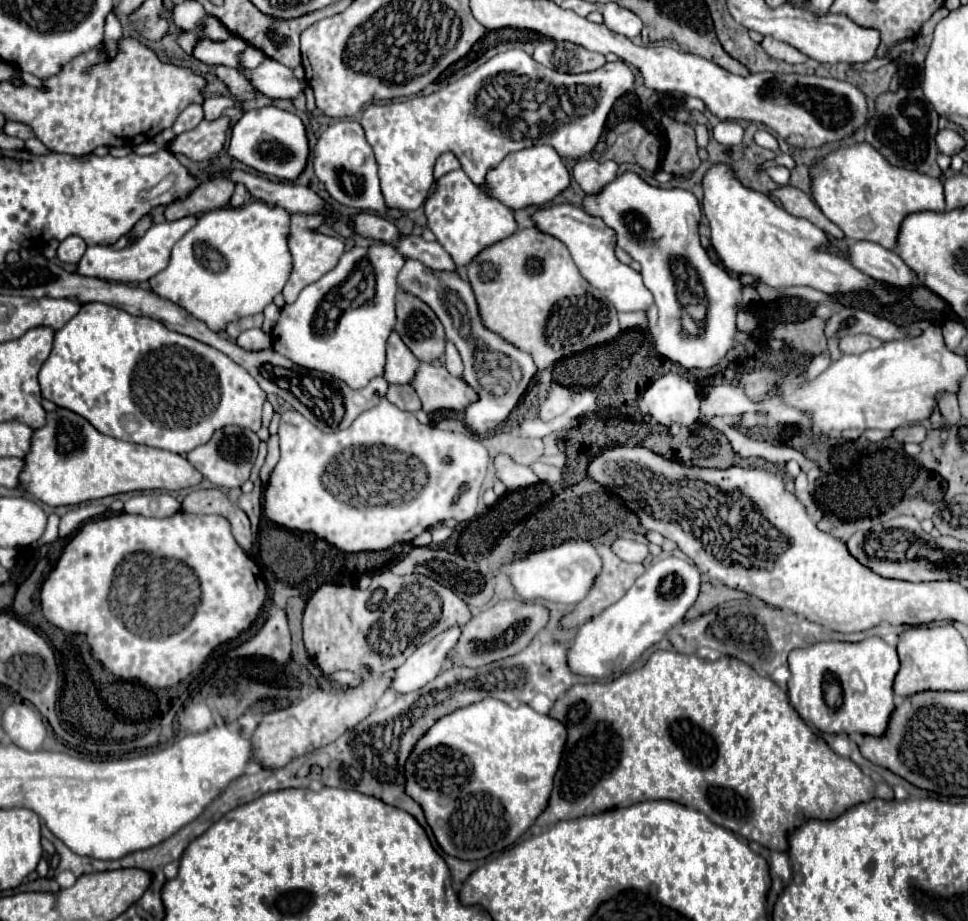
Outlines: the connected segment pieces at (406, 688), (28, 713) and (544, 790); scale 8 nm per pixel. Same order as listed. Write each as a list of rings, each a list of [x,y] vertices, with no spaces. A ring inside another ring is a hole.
[[[452,625],[452,629],[446,629],[444,633],[436,635],[432,641],[420,645],[408,657],[408,661],[394,671],[392,687],[400,693],[410,693],[430,683],[440,673],[448,657],[448,651],[452,651],[456,641],[460,639],[460,633],[462,629],[458,625]]]
[[[32,703],[8,705],[2,713],[2,727],[10,735],[12,743],[24,751],[38,751],[46,737],[42,715],[32,707]]]
[[[486,697],[484,701],[472,703],[464,709],[456,709],[456,711],[444,715],[440,721],[436,721],[436,725],[432,725],[432,729],[428,729],[428,733],[424,733],[424,737],[420,737],[420,741],[416,743],[416,749],[412,749],[412,753],[408,755],[408,765],[404,765],[404,777],[406,777],[404,793],[408,793],[408,797],[412,797],[424,809],[426,823],[430,825],[430,829],[432,829],[432,833],[444,853],[458,857],[458,859],[468,859],[468,861],[484,859],[494,853],[506,851],[536,821],[536,817],[546,809],[548,797],[552,791],[552,779],[554,779],[562,749],[564,749],[564,741],[566,741],[566,729],[564,729],[564,725],[560,725],[560,721],[556,721],[548,715],[540,715],[528,705],[518,705],[514,709],[514,707],[506,705],[504,701]]]

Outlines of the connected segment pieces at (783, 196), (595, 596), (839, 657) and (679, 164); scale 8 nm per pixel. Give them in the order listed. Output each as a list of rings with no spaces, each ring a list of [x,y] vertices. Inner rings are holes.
[[[784,185],[784,187],[776,187],[774,191],[770,191],[774,197],[778,197],[784,205],[784,209],[794,215],[794,217],[804,217],[808,221],[812,221],[816,227],[820,227],[822,231],[826,231],[828,235],[842,239],[844,233],[824,217],[824,213],[820,211],[820,207],[800,189],[792,187],[792,185]]]
[[[592,543],[592,545],[596,545],[596,551],[600,553],[600,559],[604,561],[604,565],[602,565],[602,571],[598,573],[592,589],[584,597],[584,601],[578,603],[578,607],[572,615],[566,615],[560,621],[560,625],[564,629],[576,627],[578,623],[586,621],[586,617],[592,617],[592,615],[604,611],[608,605],[616,603],[634,585],[634,581],[644,573],[644,565],[626,563],[626,561],[618,559],[606,545],[600,545],[600,543]]]
[[[880,637],[862,641],[820,641],[812,647],[792,649],[788,655],[790,679],[788,695],[798,715],[824,733],[860,733],[882,735],[894,709],[892,683],[898,673],[898,653]],[[852,673],[860,675],[860,687],[854,685]]]
[[[664,117],[662,125],[666,129],[666,139],[668,139],[662,169],[668,173],[692,171],[696,167],[696,149],[698,149],[696,137],[694,137],[694,127],[690,123],[678,123],[670,117]]]

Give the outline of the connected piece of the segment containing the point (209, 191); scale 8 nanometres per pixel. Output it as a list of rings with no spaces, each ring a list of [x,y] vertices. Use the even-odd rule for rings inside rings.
[[[210,177],[202,181],[188,197],[176,199],[166,207],[166,219],[176,221],[186,215],[202,215],[212,209],[226,207],[234,193],[234,183],[226,177]]]

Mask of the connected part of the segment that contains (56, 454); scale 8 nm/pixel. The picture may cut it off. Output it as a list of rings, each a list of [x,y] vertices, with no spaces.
[[[54,409],[46,413],[46,425],[34,429],[30,451],[24,457],[24,469],[20,471],[20,491],[30,493],[46,505],[78,505],[108,495],[144,491],[144,489],[168,489],[180,491],[184,487],[198,485],[202,475],[188,463],[186,457],[120,441],[96,431],[84,417],[68,411]]]

